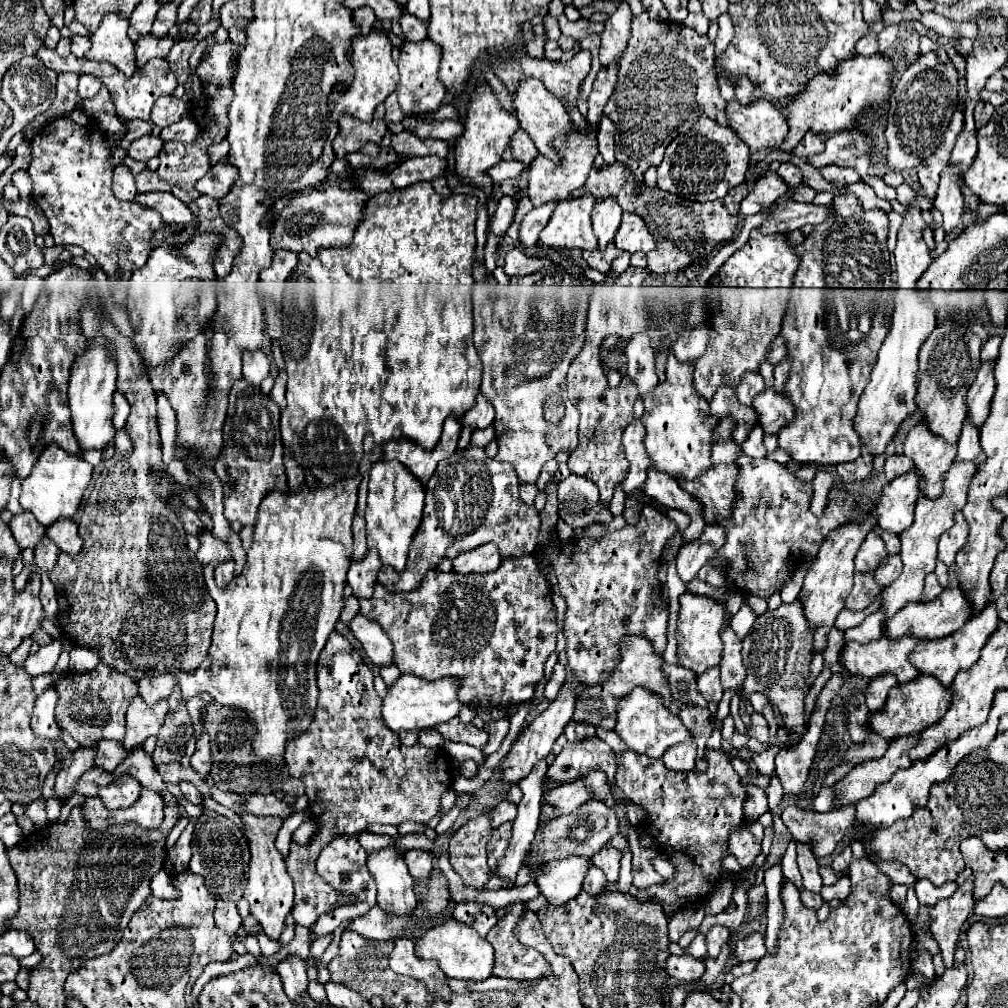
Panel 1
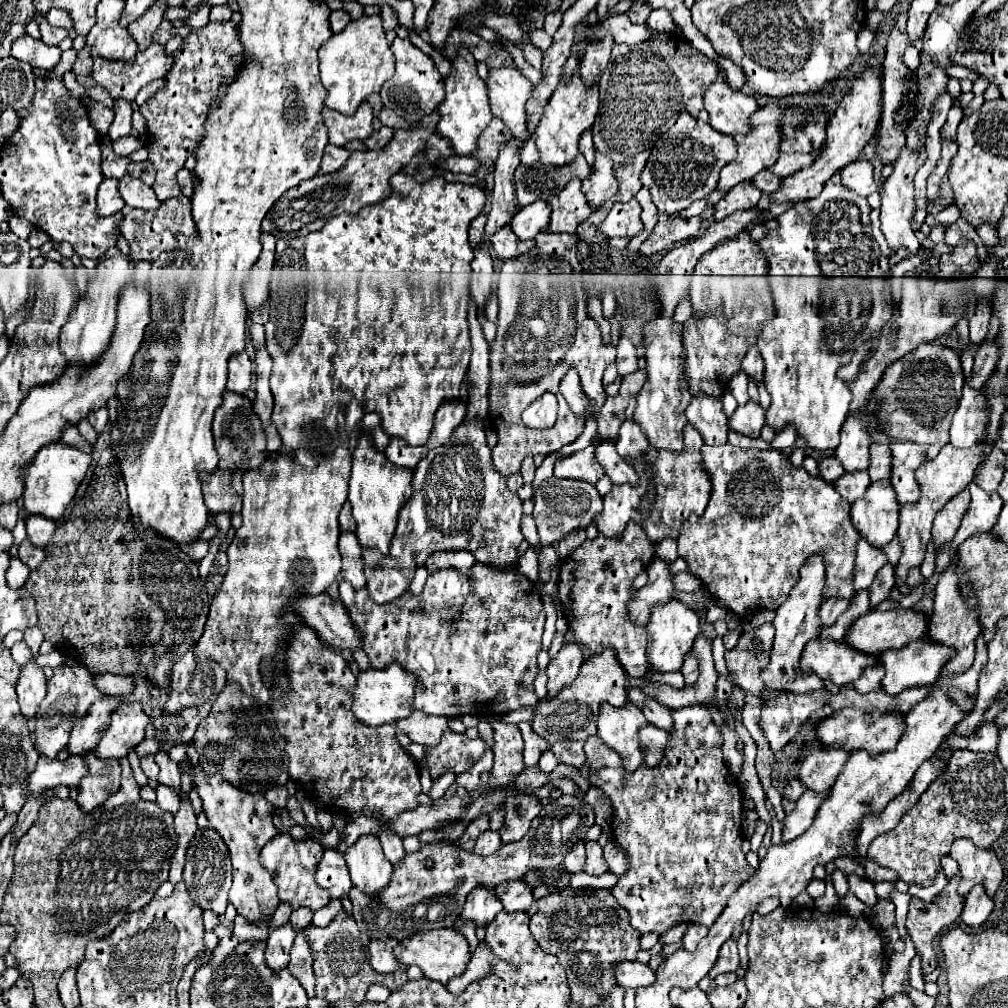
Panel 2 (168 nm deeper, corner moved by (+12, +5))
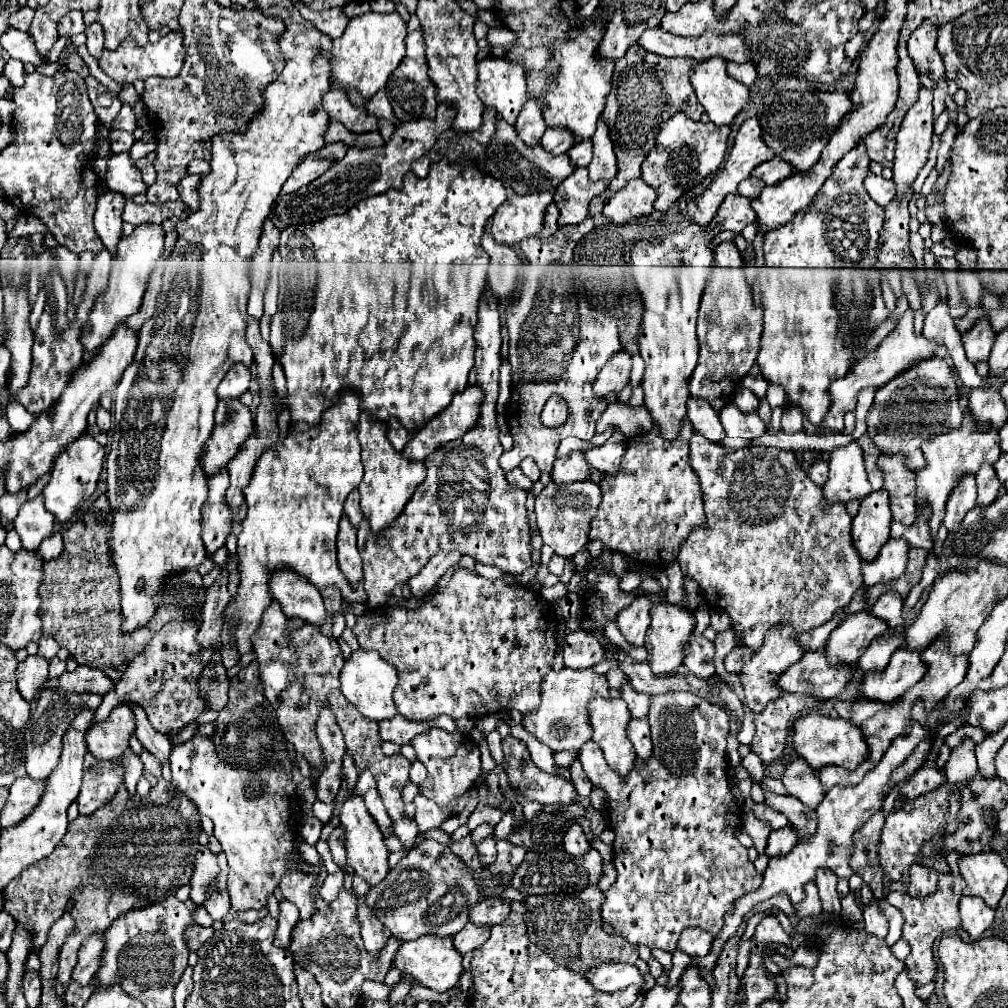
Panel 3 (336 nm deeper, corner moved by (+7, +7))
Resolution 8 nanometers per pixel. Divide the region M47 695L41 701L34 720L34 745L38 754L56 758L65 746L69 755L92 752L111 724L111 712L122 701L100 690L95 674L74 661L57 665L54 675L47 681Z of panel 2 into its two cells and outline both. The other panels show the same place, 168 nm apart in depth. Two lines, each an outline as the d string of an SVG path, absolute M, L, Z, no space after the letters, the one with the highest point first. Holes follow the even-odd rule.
M74 661L57 665L53 677L47 681L46 689L47 695L41 701L37 716L33 719L34 745L38 754L56 758L58 752L67 746L73 726L88 715L92 703L97 702L98 699L109 698L111 695L98 688L95 674L89 671L88 667Z
M111 696L92 703L88 715L73 726L66 746L69 755L89 754L94 750L103 732L111 724L111 712L117 708L120 701L122 700L117 696Z

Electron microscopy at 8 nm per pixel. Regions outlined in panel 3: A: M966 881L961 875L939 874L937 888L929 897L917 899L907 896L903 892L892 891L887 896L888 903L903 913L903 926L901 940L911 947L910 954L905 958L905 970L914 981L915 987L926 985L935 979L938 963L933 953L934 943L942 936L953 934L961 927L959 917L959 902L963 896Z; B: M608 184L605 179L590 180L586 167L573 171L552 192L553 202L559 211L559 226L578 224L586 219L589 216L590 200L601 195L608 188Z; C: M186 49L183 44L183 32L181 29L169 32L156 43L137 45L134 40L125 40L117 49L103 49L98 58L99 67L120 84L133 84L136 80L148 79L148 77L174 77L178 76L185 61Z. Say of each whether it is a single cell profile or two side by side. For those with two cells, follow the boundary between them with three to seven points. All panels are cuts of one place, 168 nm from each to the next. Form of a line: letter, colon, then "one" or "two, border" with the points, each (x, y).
A: one
B: one
C: one

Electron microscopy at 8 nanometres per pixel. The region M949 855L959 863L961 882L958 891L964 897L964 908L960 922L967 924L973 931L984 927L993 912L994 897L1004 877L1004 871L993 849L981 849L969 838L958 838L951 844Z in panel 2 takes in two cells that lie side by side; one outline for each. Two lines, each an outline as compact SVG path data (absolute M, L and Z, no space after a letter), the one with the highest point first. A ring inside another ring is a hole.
M969 838L955 839L950 848L949 855L959 863L961 882L958 891L960 895L965 898L968 893L971 892L971 888L978 884L982 884L982 886L985 886L987 895L991 898L994 897L1004 877L1001 862L999 862L995 851L993 851L993 849L981 849L980 847L976 847Z
M978 884L964 898L964 908L959 921L976 931L984 927L993 908L994 899L987 895L985 886Z

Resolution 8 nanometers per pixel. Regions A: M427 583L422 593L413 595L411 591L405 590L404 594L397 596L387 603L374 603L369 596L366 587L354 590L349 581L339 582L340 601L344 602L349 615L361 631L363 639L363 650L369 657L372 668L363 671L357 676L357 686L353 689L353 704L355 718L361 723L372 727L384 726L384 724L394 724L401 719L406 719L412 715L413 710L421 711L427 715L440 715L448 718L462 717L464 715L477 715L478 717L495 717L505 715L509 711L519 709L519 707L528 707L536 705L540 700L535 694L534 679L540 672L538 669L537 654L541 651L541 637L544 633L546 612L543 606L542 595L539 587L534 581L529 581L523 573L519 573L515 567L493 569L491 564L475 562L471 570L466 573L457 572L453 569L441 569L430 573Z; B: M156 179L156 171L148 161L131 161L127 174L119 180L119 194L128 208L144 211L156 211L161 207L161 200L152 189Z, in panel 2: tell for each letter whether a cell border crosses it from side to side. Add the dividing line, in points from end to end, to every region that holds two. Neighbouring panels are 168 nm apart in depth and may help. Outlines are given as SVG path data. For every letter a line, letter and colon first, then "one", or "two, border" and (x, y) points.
A: two, border (372, 668), (382, 668), (396, 662), (410, 671), (417, 681), (412, 700), (414, 709)
B: two, border (127, 174), (140, 178), (151, 186)

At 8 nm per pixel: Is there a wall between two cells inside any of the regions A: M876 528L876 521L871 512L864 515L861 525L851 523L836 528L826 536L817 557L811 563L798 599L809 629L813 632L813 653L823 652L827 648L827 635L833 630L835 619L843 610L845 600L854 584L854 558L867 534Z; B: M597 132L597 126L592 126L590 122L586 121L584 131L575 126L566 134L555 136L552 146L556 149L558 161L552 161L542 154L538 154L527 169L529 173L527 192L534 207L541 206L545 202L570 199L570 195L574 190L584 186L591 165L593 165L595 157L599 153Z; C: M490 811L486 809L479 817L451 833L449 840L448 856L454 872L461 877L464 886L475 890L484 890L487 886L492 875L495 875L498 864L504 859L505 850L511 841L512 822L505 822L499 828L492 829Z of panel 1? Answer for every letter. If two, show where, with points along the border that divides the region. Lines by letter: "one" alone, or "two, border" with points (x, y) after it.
A: one
B: one
C: two, border (492, 829), (486, 844), (487, 864), (492, 874)

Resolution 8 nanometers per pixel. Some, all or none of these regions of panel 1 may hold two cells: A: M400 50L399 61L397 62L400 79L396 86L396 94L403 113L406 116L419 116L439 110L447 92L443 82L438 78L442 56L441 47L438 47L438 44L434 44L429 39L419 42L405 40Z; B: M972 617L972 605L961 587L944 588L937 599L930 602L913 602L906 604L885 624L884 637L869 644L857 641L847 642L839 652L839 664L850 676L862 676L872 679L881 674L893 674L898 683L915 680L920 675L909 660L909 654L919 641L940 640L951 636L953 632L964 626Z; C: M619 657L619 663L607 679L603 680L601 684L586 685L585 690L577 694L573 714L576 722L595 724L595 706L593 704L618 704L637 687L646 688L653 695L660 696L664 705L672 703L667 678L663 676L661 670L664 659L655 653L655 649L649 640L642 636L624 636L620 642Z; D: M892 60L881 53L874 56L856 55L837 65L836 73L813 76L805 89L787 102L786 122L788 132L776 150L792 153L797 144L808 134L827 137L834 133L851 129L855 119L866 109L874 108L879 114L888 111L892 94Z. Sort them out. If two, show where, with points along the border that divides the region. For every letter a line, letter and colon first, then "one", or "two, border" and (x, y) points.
A: one
B: two, border (884, 637), (894, 639), (911, 635), (919, 640)
C: one
D: one

